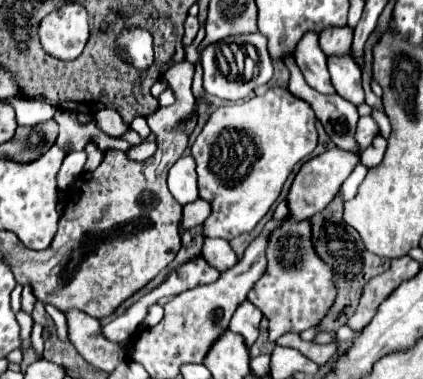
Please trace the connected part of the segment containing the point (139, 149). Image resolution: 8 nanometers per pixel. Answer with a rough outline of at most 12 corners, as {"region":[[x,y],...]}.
{"region":[[156,142],[130,148],[132,160],[146,160],[156,152]]}

